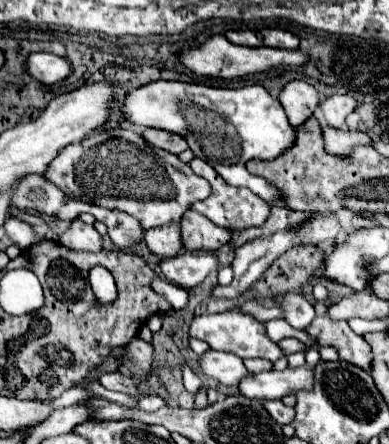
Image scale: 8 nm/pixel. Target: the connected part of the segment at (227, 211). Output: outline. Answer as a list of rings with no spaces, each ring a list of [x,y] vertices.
[[[192,158],[188,164],[190,164],[190,168],[192,168],[194,174],[206,178],[206,180],[210,182],[210,186],[212,186],[212,194],[210,194],[206,200],[202,200],[202,202],[192,204],[190,208],[194,208],[196,212],[204,214],[204,216],[206,216],[208,220],[212,220],[216,226],[222,226],[222,228],[228,228],[228,230],[244,230],[244,228],[260,226],[262,222],[266,222],[266,218],[268,218],[268,204],[266,204],[262,198],[258,198],[254,192],[250,192],[248,188],[236,188],[236,186],[226,184],[226,182],[212,170],[212,166],[206,164],[206,162],[202,162],[200,158]]]

